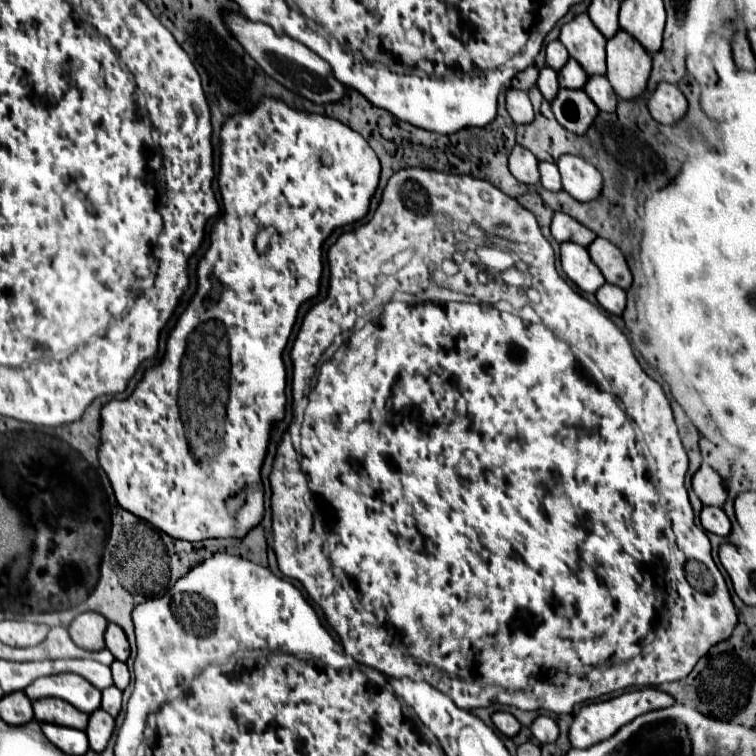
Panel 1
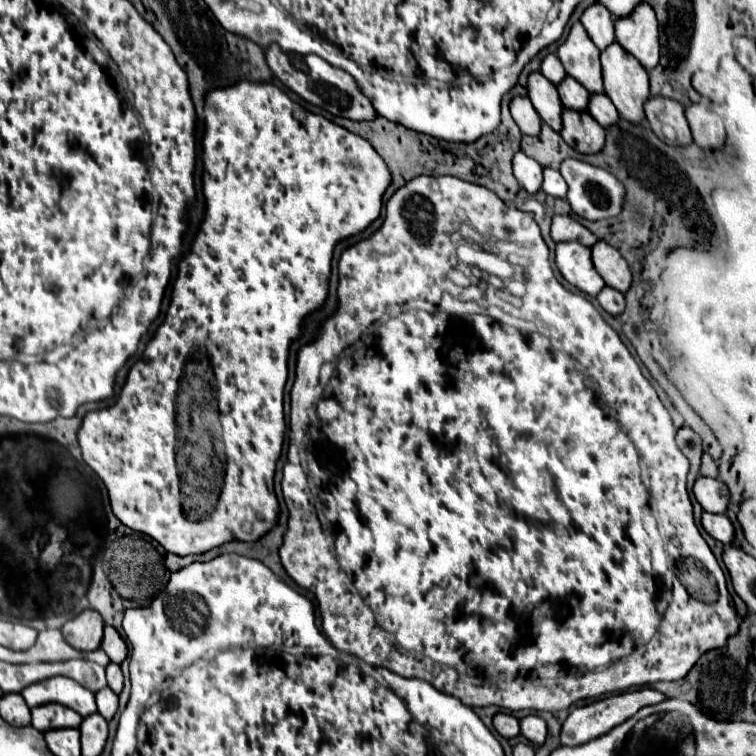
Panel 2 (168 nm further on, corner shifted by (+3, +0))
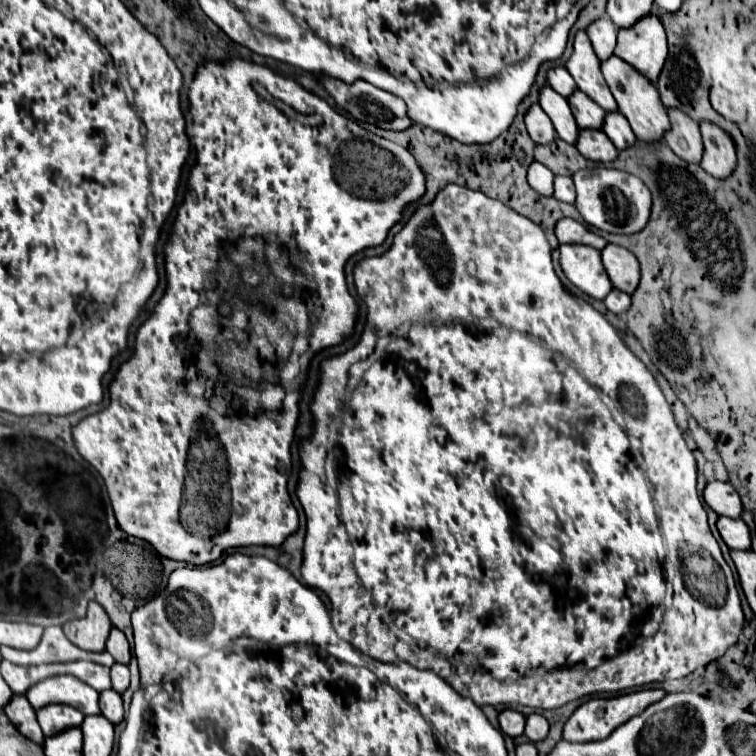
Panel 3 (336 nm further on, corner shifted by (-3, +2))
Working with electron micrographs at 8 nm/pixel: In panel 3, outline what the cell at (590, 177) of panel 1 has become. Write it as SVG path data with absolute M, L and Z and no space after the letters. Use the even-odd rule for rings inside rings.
M598 167L598 169L578 171L572 179L578 191L574 205L588 225L618 235L634 235L642 231L642 227L646 227L652 211L652 199L650 199L650 189L636 175L618 169Z

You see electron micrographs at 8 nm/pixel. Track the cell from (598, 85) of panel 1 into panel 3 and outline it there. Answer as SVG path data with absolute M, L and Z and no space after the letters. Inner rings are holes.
M608 113L604 119L602 131L608 135L608 139L614 143L618 151L624 151L626 147L630 147L630 143L636 143L636 135L632 133L622 113Z

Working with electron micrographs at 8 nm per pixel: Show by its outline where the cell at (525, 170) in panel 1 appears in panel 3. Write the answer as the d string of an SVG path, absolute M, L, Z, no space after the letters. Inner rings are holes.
M534 161L528 169L528 183L534 191L538 191L544 197L552 197L552 181L554 181L554 173L550 169L546 169L542 163Z

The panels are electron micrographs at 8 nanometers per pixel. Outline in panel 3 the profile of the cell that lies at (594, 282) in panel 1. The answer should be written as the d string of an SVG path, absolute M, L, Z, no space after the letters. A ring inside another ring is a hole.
M560 245L560 267L564 275L592 299L602 301L612 291L600 253L594 247Z

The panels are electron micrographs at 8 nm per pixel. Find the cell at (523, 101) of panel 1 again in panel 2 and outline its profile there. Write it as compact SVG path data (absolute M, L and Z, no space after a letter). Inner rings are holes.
M514 97L510 101L510 113L524 135L538 135L540 133L540 117L528 97Z

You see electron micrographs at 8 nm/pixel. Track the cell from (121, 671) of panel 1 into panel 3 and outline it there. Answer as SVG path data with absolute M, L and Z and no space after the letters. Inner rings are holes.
M114 663L110 669L110 677L112 677L112 689L118 693L124 693L130 685L130 671L126 665Z

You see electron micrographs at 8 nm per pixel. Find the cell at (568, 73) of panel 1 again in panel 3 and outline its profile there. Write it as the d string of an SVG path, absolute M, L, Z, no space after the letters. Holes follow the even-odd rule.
M576 91L568 99L568 103L572 107L572 113L574 113L580 129L602 129L606 111L602 111L602 107L598 107L598 103L592 103L592 99L588 95L582 95L582 91Z

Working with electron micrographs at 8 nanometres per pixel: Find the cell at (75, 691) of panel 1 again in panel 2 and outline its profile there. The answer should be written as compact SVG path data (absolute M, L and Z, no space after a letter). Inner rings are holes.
M52 677L38 681L34 685L28 685L22 691L22 697L30 707L42 705L42 703L62 703L70 709L78 711L82 717L96 713L96 701L94 693L86 687L82 687L78 681L70 677Z

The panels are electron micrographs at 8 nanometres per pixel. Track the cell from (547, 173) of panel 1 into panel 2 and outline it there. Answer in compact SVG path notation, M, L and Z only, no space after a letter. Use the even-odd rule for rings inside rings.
M544 169L542 189L550 197L566 197L566 191L568 191L566 181L562 179L562 175L556 169Z

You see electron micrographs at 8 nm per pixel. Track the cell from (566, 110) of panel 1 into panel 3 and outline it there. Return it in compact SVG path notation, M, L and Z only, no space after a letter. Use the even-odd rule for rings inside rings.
M582 129L576 141L576 147L586 159L596 161L596 163L612 163L618 157L616 147L610 143L604 131Z

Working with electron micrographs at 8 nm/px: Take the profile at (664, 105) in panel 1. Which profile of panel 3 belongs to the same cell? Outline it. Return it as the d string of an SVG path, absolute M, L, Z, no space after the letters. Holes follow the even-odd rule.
M668 109L668 115L672 129L664 135L664 141L680 159L686 159L688 163L700 163L704 147L698 123L678 109Z

